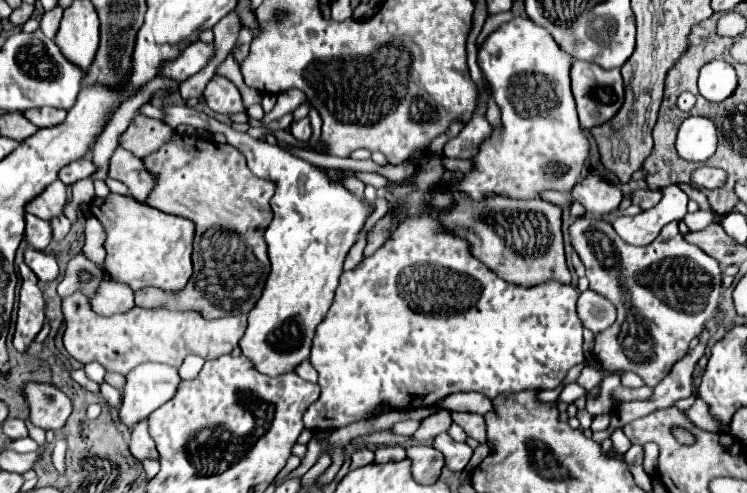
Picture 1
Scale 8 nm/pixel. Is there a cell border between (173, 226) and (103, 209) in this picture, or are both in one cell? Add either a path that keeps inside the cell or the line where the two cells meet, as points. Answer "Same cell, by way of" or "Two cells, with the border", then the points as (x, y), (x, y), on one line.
Same cell, by way of (138, 224)

